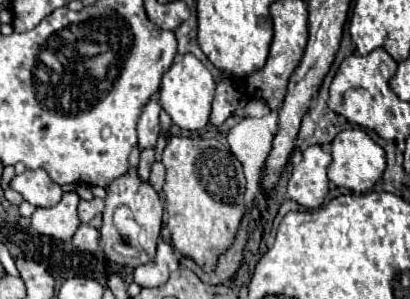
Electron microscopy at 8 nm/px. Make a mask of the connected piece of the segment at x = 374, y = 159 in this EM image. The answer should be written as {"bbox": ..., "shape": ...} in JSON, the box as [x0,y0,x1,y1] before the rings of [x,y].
{"bbox":[327,129,385,193],"shape":[[[361,129],[341,131],[331,143],[331,155],[333,155],[333,161],[327,169],[327,177],[337,187],[365,193],[377,183],[377,179],[385,171],[385,151]]]}

